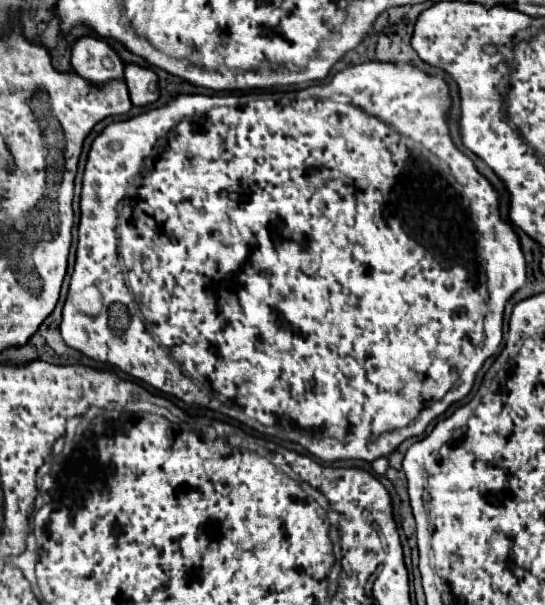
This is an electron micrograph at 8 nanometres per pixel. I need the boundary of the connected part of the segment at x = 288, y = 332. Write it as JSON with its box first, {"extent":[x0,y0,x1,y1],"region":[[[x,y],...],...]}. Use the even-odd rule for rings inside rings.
{"extent":[61,61,525,461],"region":[[[369,61],[369,62],[365,62],[365,63],[362,63],[362,64],[359,64],[359,65],[355,65],[355,67],[349,67],[349,69],[345,69],[345,71],[340,71],[340,72],[338,72],[338,73],[337,73],[337,74],[336,74],[336,75],[335,75],[335,76],[334,76],[334,77],[333,77],[333,78],[332,78],[332,80],[331,80],[331,83],[329,83],[329,85],[323,85],[323,84],[315,84],[315,85],[313,85],[313,86],[311,86],[311,87],[309,87],[309,88],[308,88],[308,89],[303,89],[303,91],[291,91],[291,93],[269,93],[269,95],[261,95],[261,97],[259,97],[259,99],[251,99],[251,95],[243,95],[243,97],[233,97],[233,95],[227,95],[227,97],[205,97],[205,95],[179,95],[179,97],[177,97],[177,99],[175,99],[175,101],[171,101],[171,103],[169,103],[169,105],[165,105],[165,107],[159,107],[159,109],[151,109],[151,111],[149,111],[149,113],[143,113],[143,115],[139,115],[139,117],[131,117],[131,119],[127,119],[127,121],[117,121],[117,123],[111,123],[111,125],[107,125],[107,127],[105,127],[105,129],[103,129],[103,131],[101,131],[101,133],[99,133],[99,135],[97,135],[97,137],[95,137],[95,141],[93,141],[93,145],[91,145],[91,149],[89,149],[89,157],[87,157],[87,165],[85,165],[85,175],[83,175],[83,191],[81,191],[81,195],[80,195],[80,213],[81,213],[81,215],[80,215],[80,221],[79,221],[79,224],[78,224],[78,237],[77,237],[77,239],[78,239],[78,241],[77,241],[77,253],[75,253],[75,269],[73,269],[73,275],[71,275],[71,285],[69,285],[69,291],[71,291],[71,293],[73,293],[73,291],[75,291],[75,289],[83,289],[83,287],[87,287],[87,285],[95,285],[95,287],[97,287],[97,289],[99,289],[99,291],[101,291],[101,295],[103,295],[103,309],[101,309],[101,313],[99,313],[99,315],[95,315],[95,317],[91,317],[91,315],[85,315],[85,313],[79,313],[79,311],[77,311],[77,309],[75,309],[75,307],[73,307],[73,303],[71,303],[71,299],[67,299],[67,301],[65,301],[65,305],[63,305],[63,321],[61,321],[61,335],[63,335],[63,339],[65,339],[65,343],[67,343],[67,345],[69,345],[69,347],[73,347],[73,349],[77,349],[77,351],[81,351],[81,353],[85,353],[85,355],[87,355],[87,357],[91,357],[91,359],[95,359],[95,361],[101,361],[101,363],[105,363],[105,365],[113,365],[113,367],[115,367],[115,369],[119,369],[119,371],[125,371],[125,373],[129,373],[129,375],[133,375],[133,377],[137,377],[137,379],[141,379],[141,381],[145,381],[145,383],[149,383],[149,385],[153,385],[153,387],[155,387],[155,389],[159,389],[159,391],[163,391],[163,393],[169,393],[169,395],[175,395],[175,397],[179,397],[179,399],[183,399],[183,401],[185,401],[185,403],[189,403],[189,405],[203,405],[203,407],[211,407],[211,409],[215,409],[215,411],[223,411],[223,407],[219,407],[219,405],[221,405],[221,403],[225,403],[225,405],[229,405],[229,403],[231,403],[231,405],[237,405],[237,407],[239,407],[239,409],[243,409],[243,413],[245,413],[245,415],[247,415],[247,417],[253,417],[253,419],[257,419],[257,421],[259,421],[259,423],[263,423],[263,425],[275,425],[275,423],[279,423],[279,421],[281,421],[281,419],[289,419],[289,421],[291,421],[291,423],[293,423],[293,425],[297,425],[297,427],[299,427],[299,429],[301,429],[301,433],[303,433],[303,435],[297,435],[297,437],[295,437],[295,439],[293,439],[293,441],[299,441],[299,443],[301,443],[301,445],[303,445],[303,447],[305,447],[305,449],[307,449],[307,451],[309,451],[309,453],[313,453],[313,455],[317,455],[317,457],[319,457],[319,459],[323,459],[323,461],[339,461],[339,459],[363,459],[363,461],[375,461],[375,459],[377,459],[377,457],[385,457],[385,455],[389,455],[389,453],[391,453],[391,451],[395,451],[395,449],[397,449],[397,445],[399,445],[399,443],[403,443],[403,441],[405,441],[405,439],[407,439],[407,437],[415,437],[415,435],[421,435],[421,433],[423,433],[423,427],[425,427],[425,423],[429,423],[429,421],[431,421],[431,419],[433,419],[433,417],[437,417],[437,407],[429,407],[429,405],[431,405],[431,403],[435,403],[435,401],[437,401],[437,403],[439,403],[439,405],[443,405],[443,407],[447,407],[447,405],[451,405],[451,403],[453,403],[453,401],[459,401],[459,399],[463,399],[463,397],[465,397],[465,395],[467,395],[467,393],[469,393],[469,391],[471,391],[471,387],[473,387],[473,379],[475,379],[475,375],[477,375],[477,371],[479,371],[479,369],[481,369],[481,365],[483,365],[483,363],[485,363],[485,359],[487,359],[487,357],[491,357],[491,355],[493,355],[493,353],[495,353],[495,351],[497,351],[497,349],[499,349],[499,345],[501,345],[501,337],[503,337],[503,331],[501,331],[501,327],[503,327],[503,309],[505,309],[505,303],[507,303],[507,301],[509,301],[509,297],[511,297],[511,295],[513,295],[513,293],[515,293],[515,291],[517,291],[517,289],[519,289],[519,287],[521,287],[521,285],[523,285],[523,283],[525,283],[525,257],[523,257],[523,253],[521,253],[521,247],[519,247],[519,239],[517,239],[517,233],[515,233],[515,231],[513,231],[513,227],[511,227],[511,225],[507,225],[507,223],[505,223],[505,221],[501,221],[501,217],[499,217],[499,211],[497,211],[497,193],[495,193],[495,189],[493,189],[493,187],[491,187],[491,183],[489,183],[489,181],[487,181],[487,179],[485,179],[485,177],[483,177],[483,175],[479,175],[479,173],[477,173],[477,169],[475,169],[475,165],[473,165],[473,163],[471,163],[471,159],[467,159],[467,157],[465,157],[465,155],[463,155],[463,153],[461,153],[461,151],[459,151],[459,149],[457,149],[457,147],[455,147],[455,145],[453,145],[453,141],[451,141],[451,137],[449,137],[449,127],[447,127],[447,123],[445,123],[445,113],[447,113],[447,109],[449,109],[449,89],[447,89],[447,85],[445,85],[445,81],[443,81],[443,79],[439,79],[439,77],[431,77],[431,75],[425,75],[425,73],[423,73],[423,71],[419,71],[419,69],[415,69],[415,67],[411,67],[411,65],[405,65],[405,63],[401,63],[401,65],[391,65],[391,63],[387,63],[387,65],[383,65],[383,63],[381,63],[381,62],[380,62],[380,61]],[[395,131],[397,131],[397,133],[399,133],[399,135],[401,135],[401,137],[405,137],[405,139],[411,139],[411,141],[415,141],[415,143],[419,143],[419,145],[423,145],[423,147],[425,147],[425,149],[429,149],[429,151],[431,151],[431,153],[433,153],[433,155],[437,155],[437,157],[439,157],[439,159],[441,159],[441,161],[445,161],[445,163],[447,163],[447,165],[449,165],[449,169],[451,169],[451,171],[453,171],[453,177],[455,177],[455,179],[457,179],[457,181],[459,181],[459,183],[461,183],[461,185],[463,185],[463,187],[465,187],[465,191],[463,191],[463,187],[459,187],[459,183],[457,183],[457,181],[455,181],[455,179],[451,179],[451,173],[449,173],[449,171],[445,171],[445,193],[443,193],[443,163],[441,163],[441,165],[437,165],[437,163],[439,163],[439,159],[435,159],[435,157],[433,157],[433,155],[425,155],[425,151],[423,151],[423,155],[417,155],[417,153],[413,153],[413,155],[411,155],[411,149],[409,149],[409,145],[407,145],[407,143],[405,143],[405,141],[403,141],[403,139],[401,139],[401,137],[399,137],[399,135],[397,135],[397,133],[395,133]],[[465,193],[467,193],[467,195],[469,195],[469,197],[471,197],[471,201],[473,201],[473,213],[475,213],[475,221],[473,221],[473,217],[471,217],[471,207],[469,207],[469,205],[471,205],[471,201],[469,201],[469,197],[467,197],[467,195],[465,195]],[[477,231],[479,231],[479,247],[481,247],[481,257],[483,257],[483,261],[485,261],[485,269],[483,269],[483,265],[481,265],[481,261],[479,261],[479,253],[477,253]],[[135,303],[139,303],[139,311],[143,311],[143,319],[141,319],[141,317],[139,317],[139,315],[137,315],[137,307],[135,307]],[[155,373],[161,373],[161,375],[163,375],[163,373],[165,373],[165,375],[163,375],[163,379],[161,379],[161,381],[159,381],[159,379],[157,379],[157,375],[155,375]],[[325,437],[331,437],[331,439],[329,439],[329,441],[327,441],[327,443],[317,443],[317,439],[325,439]]]}

